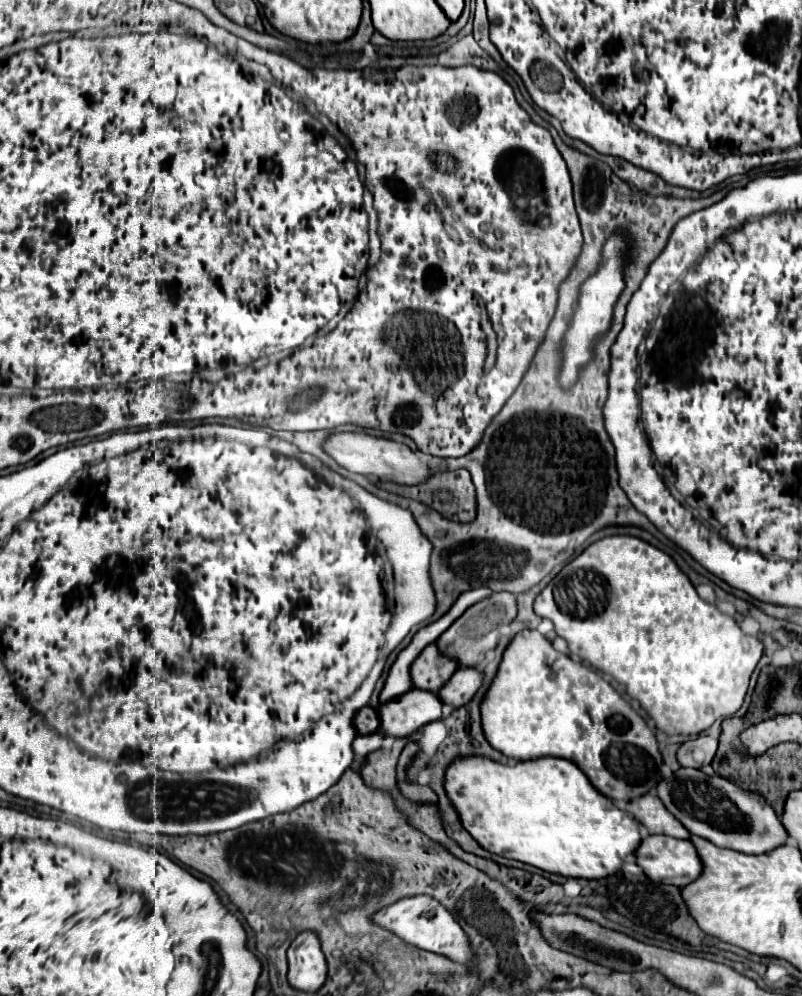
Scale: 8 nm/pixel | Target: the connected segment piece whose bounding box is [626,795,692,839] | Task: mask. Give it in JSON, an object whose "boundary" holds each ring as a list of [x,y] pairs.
{"boundary":[[[644,795],[636,801],[630,801],[626,805],[626,811],[632,813],[648,829],[650,835],[660,833],[676,839],[692,837],[692,833],[672,813],[668,813],[664,803],[656,795]]]}

